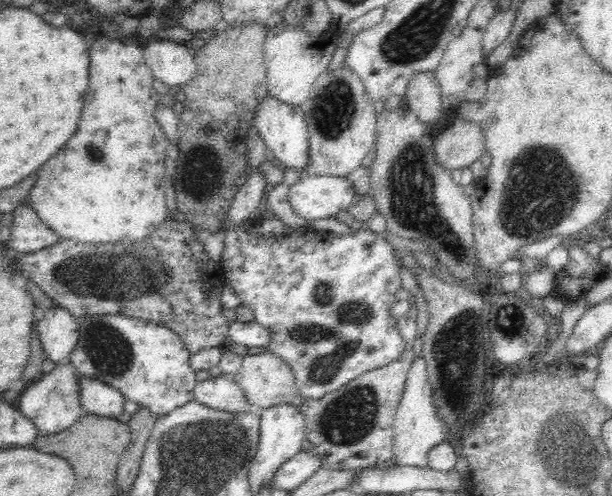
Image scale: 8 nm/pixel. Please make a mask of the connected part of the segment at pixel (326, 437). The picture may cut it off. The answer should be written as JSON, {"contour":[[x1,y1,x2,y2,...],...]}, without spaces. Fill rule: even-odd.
{"contour":[[413,321,413,327,409,327,407,333,401,331,404,350,397,359,383,367,365,371,363,375,351,379,351,382,323,397,306,398,300,405,306,421,305,439,311,445,310,452,319,459,319,469,347,471,395,460,392,425,401,394,405,389,408,367,414,356,413,341,417,333,417,323]]}

